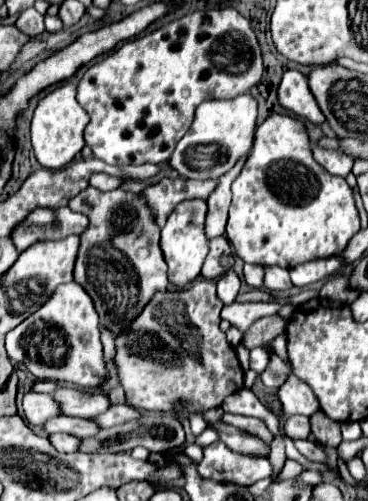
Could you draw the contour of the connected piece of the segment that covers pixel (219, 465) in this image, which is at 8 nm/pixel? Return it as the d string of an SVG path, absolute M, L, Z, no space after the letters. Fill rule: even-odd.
M214 441L204 449L204 459L198 463L198 473L206 479L220 483L252 485L258 479L272 475L272 463L268 457L246 457L244 453L232 453L222 441Z

